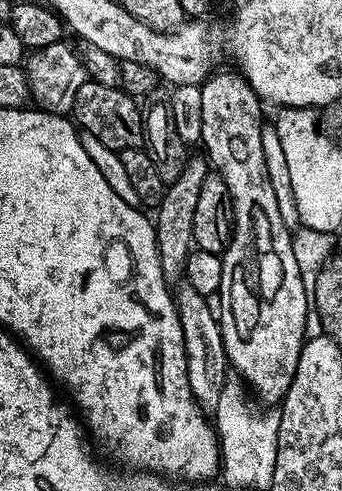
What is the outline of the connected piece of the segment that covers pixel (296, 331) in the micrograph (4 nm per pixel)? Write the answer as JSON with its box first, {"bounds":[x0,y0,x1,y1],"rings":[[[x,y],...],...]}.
{"bounds":[199,71,310,405],"rings":[[[224,71],[221,75],[213,73],[199,84],[202,89],[202,151],[215,174],[226,181],[232,198],[232,240],[222,256],[218,318],[231,370],[241,375],[237,376],[251,388],[261,404],[276,405],[290,389],[298,369],[298,357],[306,338],[304,326],[310,308],[310,292],[304,288],[299,263],[292,248],[293,232],[289,224],[282,221],[282,213],[278,213],[278,197],[274,197],[274,188],[266,173],[266,156],[262,153],[264,125],[260,120],[262,100],[243,75],[232,71]]]}

